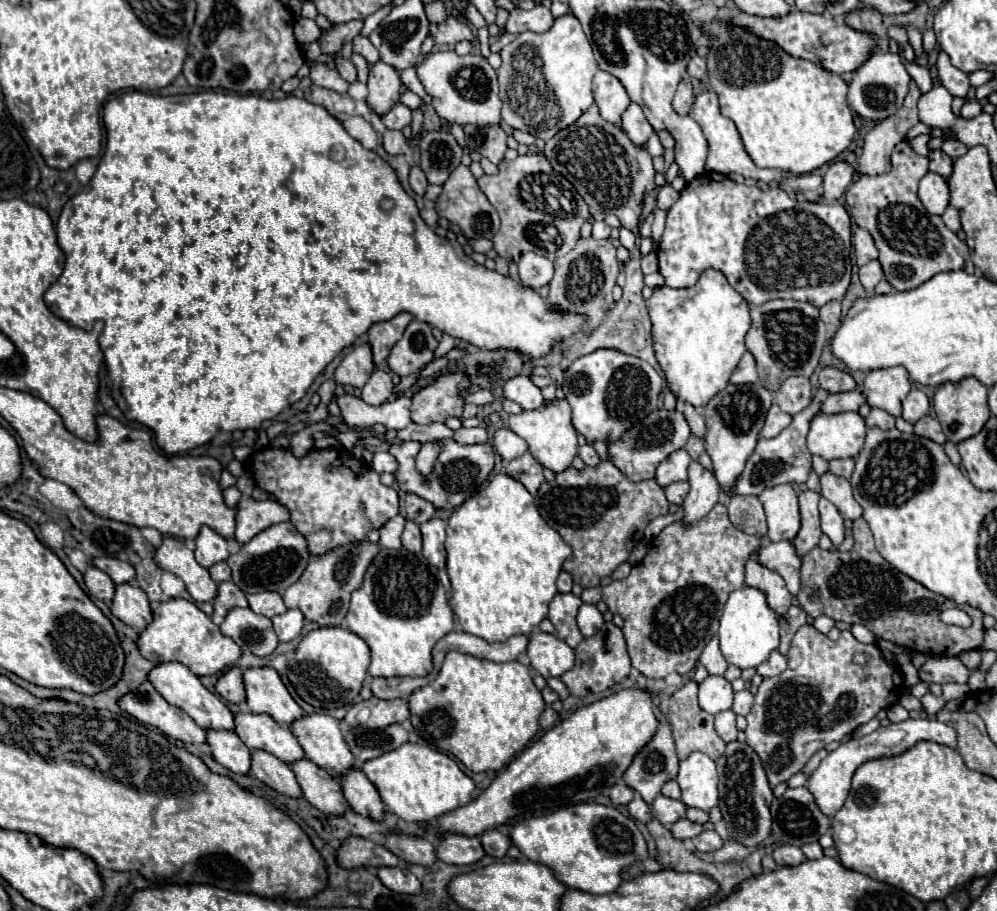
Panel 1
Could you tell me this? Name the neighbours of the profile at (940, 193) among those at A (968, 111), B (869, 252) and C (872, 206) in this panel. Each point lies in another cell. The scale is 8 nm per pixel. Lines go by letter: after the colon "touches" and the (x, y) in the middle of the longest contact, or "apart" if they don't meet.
A: apart
B: apart
C: touches (920, 199)

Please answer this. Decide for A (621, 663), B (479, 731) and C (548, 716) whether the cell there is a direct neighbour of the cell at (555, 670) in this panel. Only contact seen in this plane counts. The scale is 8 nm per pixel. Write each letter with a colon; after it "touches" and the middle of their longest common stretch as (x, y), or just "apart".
A: touches (572, 665)
B: touches (529, 666)
C: apart

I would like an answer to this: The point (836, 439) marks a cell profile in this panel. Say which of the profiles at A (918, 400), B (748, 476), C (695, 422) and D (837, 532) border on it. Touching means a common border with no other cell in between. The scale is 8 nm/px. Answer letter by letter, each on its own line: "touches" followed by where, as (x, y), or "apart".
A: apart
B: touches (807, 434)
C: apart
D: apart

